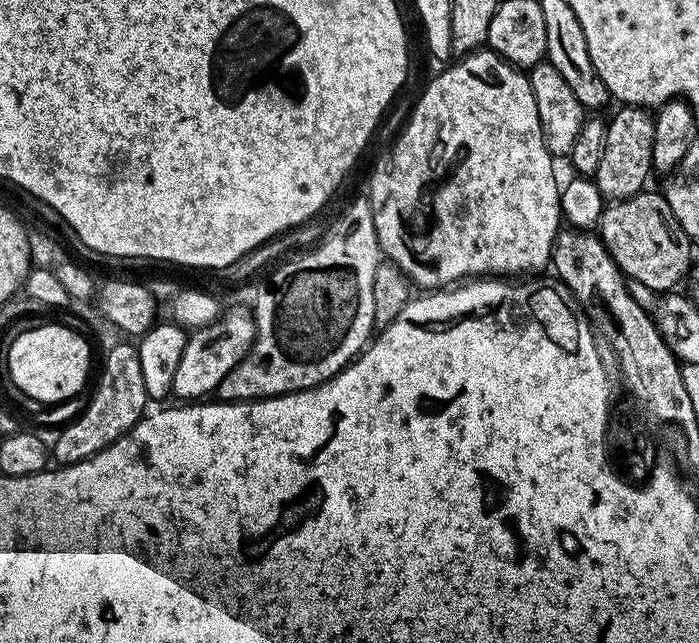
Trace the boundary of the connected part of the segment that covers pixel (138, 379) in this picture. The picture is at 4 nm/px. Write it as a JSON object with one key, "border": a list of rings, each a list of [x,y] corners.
{"border":[[[116,344],[108,352],[104,360],[104,369],[100,372],[100,381],[96,384],[96,393],[92,401],[84,408],[84,413],[77,418],[73,424],[68,424],[57,431],[56,441],[50,446],[50,456],[57,465],[67,466],[69,464],[83,464],[91,461],[93,456],[99,456],[102,450],[113,447],[116,441],[124,439],[126,433],[132,431],[134,425],[139,424],[141,416],[145,415],[146,406],[150,401],[146,394],[146,386],[142,382],[142,365],[138,362],[138,350],[136,344]]]}

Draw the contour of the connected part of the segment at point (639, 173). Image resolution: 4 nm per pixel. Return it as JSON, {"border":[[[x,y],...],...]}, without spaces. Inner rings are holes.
{"border":[[[633,104],[617,107],[612,120],[607,121],[604,149],[598,162],[594,181],[605,201],[625,200],[634,194],[645,191],[648,175],[653,175],[652,155],[654,154],[653,113]]]}

